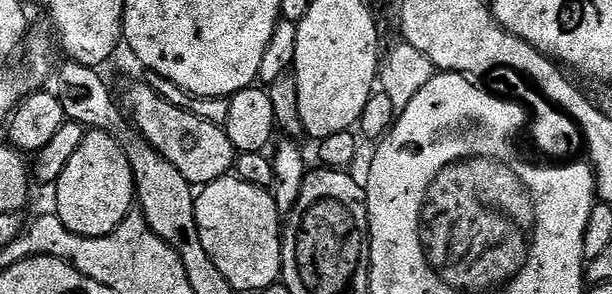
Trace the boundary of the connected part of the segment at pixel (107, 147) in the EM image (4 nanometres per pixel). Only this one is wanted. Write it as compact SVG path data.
M98 130L84 135L81 146L77 146L73 158L69 158L69 166L65 166L65 170L61 170L61 178L54 181L54 188L54 215L59 216L63 225L73 230L73 234L94 240L113 234L124 218L131 215L137 200L135 171L131 169L123 147L108 132Z

